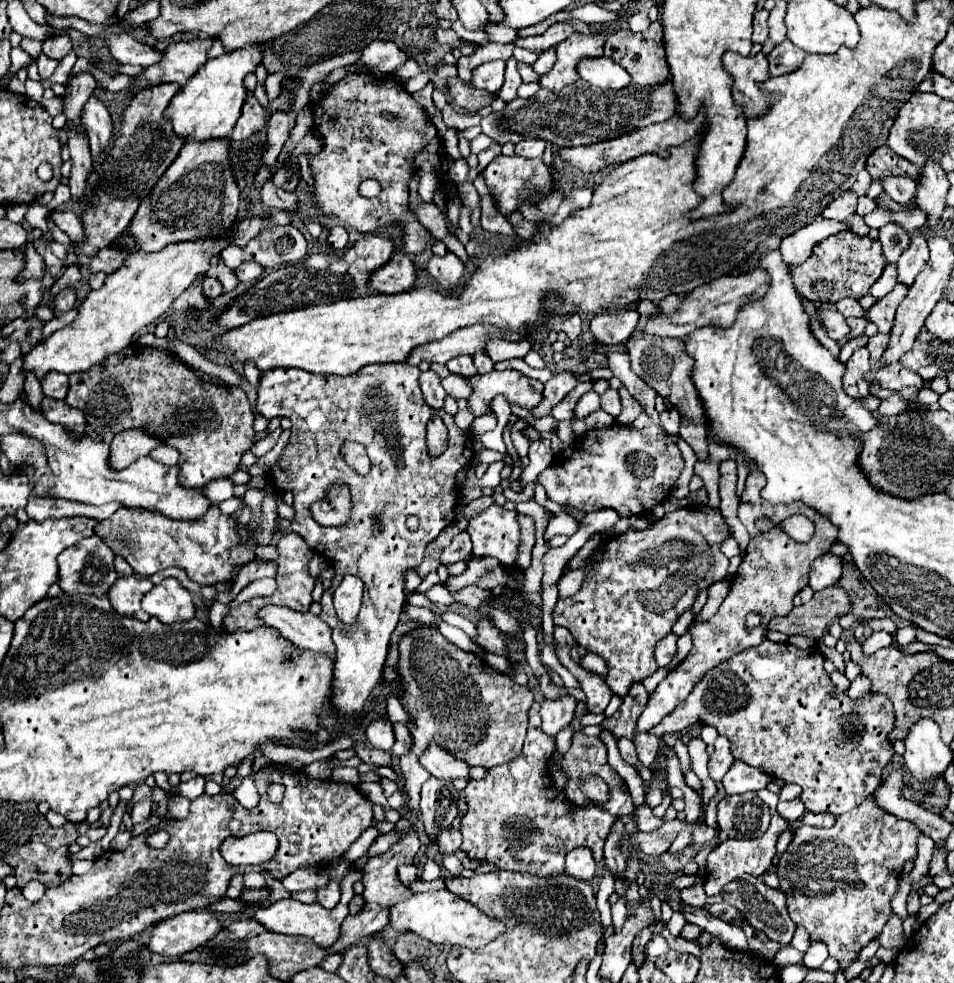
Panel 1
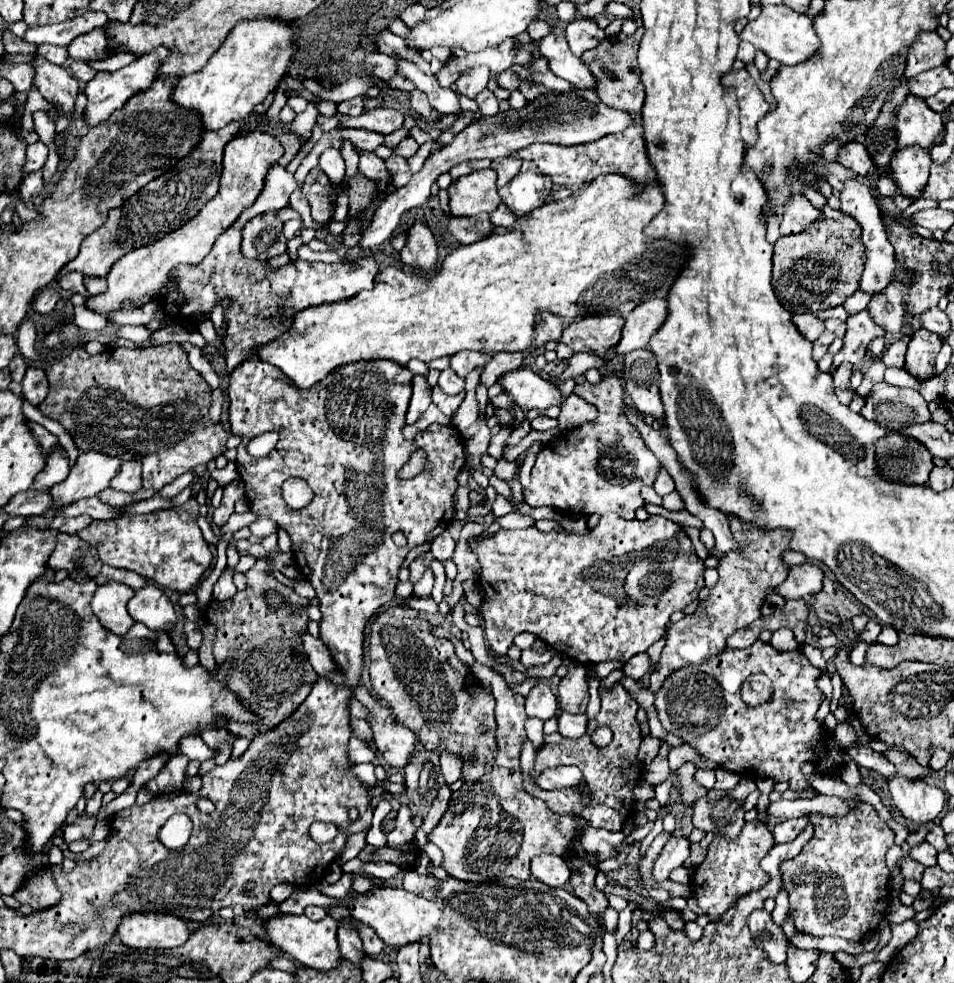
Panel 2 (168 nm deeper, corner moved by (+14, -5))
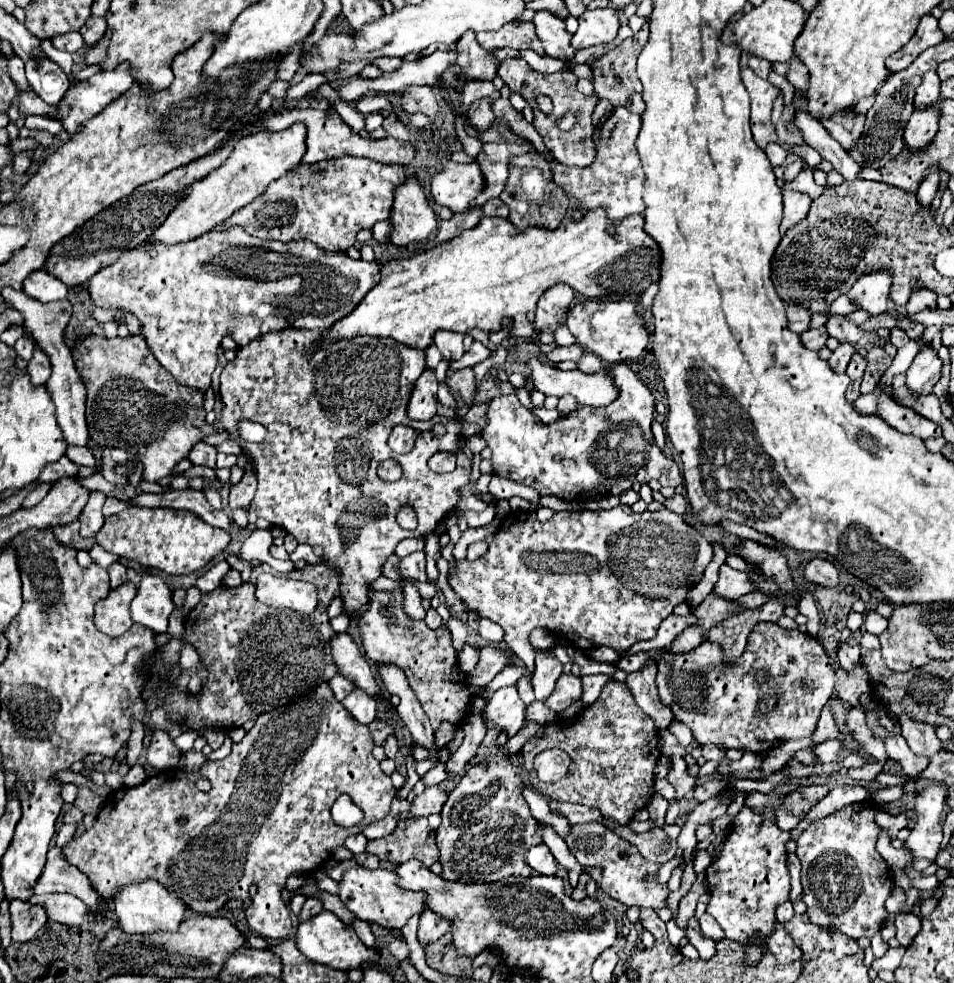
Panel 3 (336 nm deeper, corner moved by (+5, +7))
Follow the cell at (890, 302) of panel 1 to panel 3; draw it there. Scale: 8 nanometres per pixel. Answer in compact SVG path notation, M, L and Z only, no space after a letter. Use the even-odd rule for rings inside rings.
M842 343L842 345L832 353L832 357L828 359L828 363L830 363L830 367L832 367L834 371L844 373L846 367L848 367L848 359L850 359L854 353L856 353L856 345L852 345L852 343Z

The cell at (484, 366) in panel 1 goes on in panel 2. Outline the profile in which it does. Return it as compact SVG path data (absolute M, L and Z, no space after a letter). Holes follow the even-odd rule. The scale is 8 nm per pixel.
M459 351L455 355L451 355L451 369L459 375L465 377L467 373L471 373L477 365L485 365L491 359L491 355L483 355L483 353L475 353L475 351Z

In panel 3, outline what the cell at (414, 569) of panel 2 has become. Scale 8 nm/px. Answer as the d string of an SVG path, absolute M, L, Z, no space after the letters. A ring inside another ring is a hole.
M416 551L416 553L410 553L402 559L400 563L400 575L404 579L416 579L416 581L426 581L426 555L424 551Z

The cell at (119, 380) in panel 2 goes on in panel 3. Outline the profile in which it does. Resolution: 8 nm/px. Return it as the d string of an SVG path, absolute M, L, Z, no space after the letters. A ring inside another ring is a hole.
M88 335L82 343L74 345L72 357L88 389L86 421L88 421L88 433L92 443L106 445L106 447L120 447L120 449L140 447L142 451L138 453L138 457L144 465L144 473L142 473L144 481L158 481L170 475L172 469L178 465L178 461L188 457L188 453L198 441L218 433L214 425L206 423L206 411L204 411L206 393L176 383L170 371L166 371L166 367L162 367L160 361L154 357L144 335L130 335L124 339L122 337L106 339L98 335Z

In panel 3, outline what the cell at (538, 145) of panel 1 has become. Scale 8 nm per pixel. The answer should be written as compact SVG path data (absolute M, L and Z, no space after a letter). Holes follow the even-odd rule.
M484 143L484 149L478 155L478 163L482 167L482 173L486 175L486 191L482 193L482 199L478 199L476 205L484 205L488 199L498 197L506 185L508 173L510 173L510 159L514 155L526 153L530 147L526 145L512 145L512 143Z

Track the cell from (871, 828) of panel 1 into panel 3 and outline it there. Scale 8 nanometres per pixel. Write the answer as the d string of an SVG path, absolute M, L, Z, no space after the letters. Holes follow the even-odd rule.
M868 801L846 805L832 815L812 823L798 839L798 859L802 863L802 887L804 887L804 903L808 907L808 917L816 925L834 925L838 931L844 931L848 937L872 937L882 923L886 921L884 901L890 897L894 889L894 881L890 869L882 855L876 851L876 839L882 833L882 827L874 821L876 809Z

